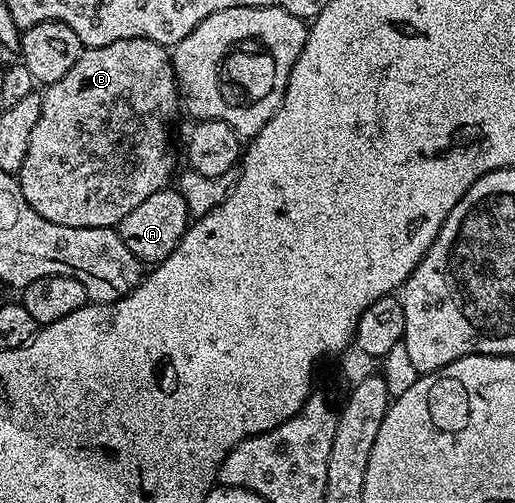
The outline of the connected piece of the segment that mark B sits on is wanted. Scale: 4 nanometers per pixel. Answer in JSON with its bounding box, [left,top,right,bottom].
[17,38,181,228]

